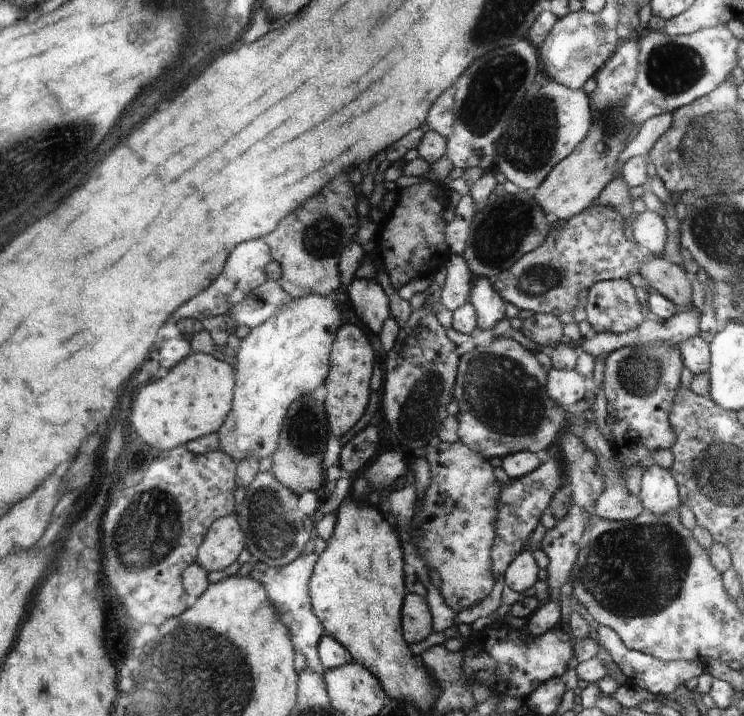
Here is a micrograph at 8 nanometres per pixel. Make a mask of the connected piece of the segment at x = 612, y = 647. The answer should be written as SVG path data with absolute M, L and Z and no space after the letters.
M599 626L597 628L597 638L599 638L601 646L607 650L607 654L611 656L611 660L615 662L615 666L625 674L625 678L627 678L625 690L631 696L649 696L649 698L657 698L659 694L661 696L667 696L677 686L685 684L689 678L695 678L695 676L699 678L703 672L707 672L707 668L703 664L699 664L699 662L665 662L665 660L655 658L655 656L629 650L621 642L619 634L615 630L611 630L611 628L605 628L605 626Z

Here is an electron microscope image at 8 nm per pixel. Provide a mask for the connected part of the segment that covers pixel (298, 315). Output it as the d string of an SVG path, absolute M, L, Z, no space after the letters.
M305 296L291 300L285 308L281 308L271 320L265 324L253 328L245 340L241 340L241 346L237 350L237 392L233 400L233 412L225 420L225 426L219 430L221 446L225 452L237 458L237 462L243 462L249 456L257 458L273 458L279 450L281 442L281 430L285 428L285 418L299 398L305 398L305 394L311 396L321 384L325 386L331 376L331 362L333 362L333 348L339 336L339 330L343 328L343 314L339 312L339 304L331 296Z

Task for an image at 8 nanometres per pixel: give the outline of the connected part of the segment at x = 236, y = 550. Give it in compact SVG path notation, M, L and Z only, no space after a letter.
M227 516L217 522L213 522L205 544L201 546L199 564L207 570L225 570L229 568L243 550L249 546L249 536L245 534L245 528L241 526L237 516Z

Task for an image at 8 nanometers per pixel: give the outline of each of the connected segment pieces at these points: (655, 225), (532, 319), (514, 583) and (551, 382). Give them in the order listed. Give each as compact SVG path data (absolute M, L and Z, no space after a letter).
M643 212L633 224L633 240L649 256L663 256L663 246L667 240L667 230L663 218L655 212Z
M533 314L523 320L521 334L539 346L553 346L561 338L561 322L555 314Z
M525 550L523 554L517 554L513 558L513 562L509 564L509 568L505 570L503 578L505 578L505 586L511 588L513 592L527 592L531 586L537 584L537 564L533 560L533 550Z
M547 368L547 392L553 400L557 400L563 408L571 410L575 406L581 406L583 394L589 388L585 378L573 368L573 370L559 370L559 368Z

